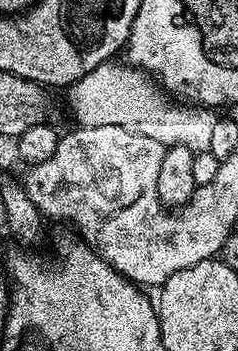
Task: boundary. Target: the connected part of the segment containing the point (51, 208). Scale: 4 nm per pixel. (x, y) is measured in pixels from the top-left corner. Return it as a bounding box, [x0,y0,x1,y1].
[26,127,221,287]

